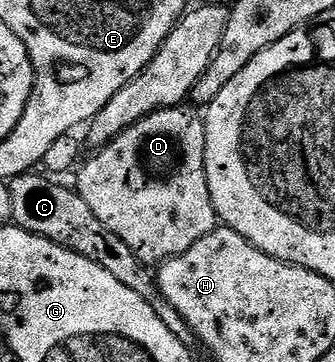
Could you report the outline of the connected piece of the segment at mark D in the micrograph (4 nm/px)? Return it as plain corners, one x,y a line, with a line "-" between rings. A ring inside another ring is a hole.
178,106
147,114
112,142
96,149
76,173
76,192
146,266
160,266
191,250
199,238
219,227
207,190
205,122
192,110

